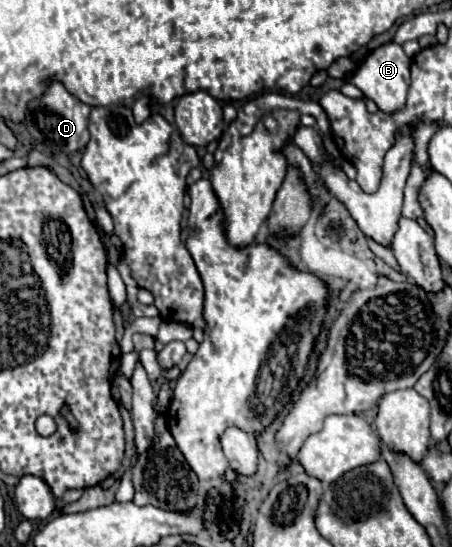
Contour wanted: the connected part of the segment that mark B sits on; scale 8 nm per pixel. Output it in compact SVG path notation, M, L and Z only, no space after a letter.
M388 42L388 44L382 44L380 48L376 48L358 66L358 70L346 78L346 82L360 88L362 94L366 98L374 100L382 112L394 112L394 110L404 108L404 102L406 102L406 92L408 92L408 86L410 86L410 62L412 60L404 54L400 44Z

